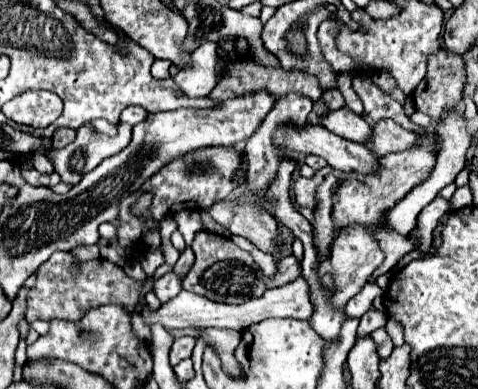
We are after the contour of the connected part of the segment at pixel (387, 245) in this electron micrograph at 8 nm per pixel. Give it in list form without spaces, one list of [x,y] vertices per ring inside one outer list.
[[[381,231],[381,233],[377,235],[377,239],[379,239],[381,249],[385,251],[387,257],[385,257],[385,263],[383,263],[383,265],[381,265],[369,279],[377,277],[377,275],[381,275],[381,273],[391,271],[403,255],[407,255],[409,251],[415,249],[415,243],[413,243],[413,241],[409,241],[405,235],[397,235],[397,233],[393,233],[393,231]]]

